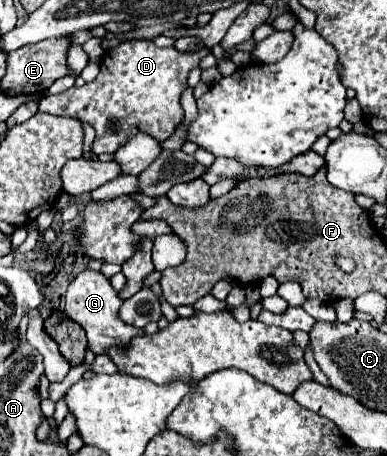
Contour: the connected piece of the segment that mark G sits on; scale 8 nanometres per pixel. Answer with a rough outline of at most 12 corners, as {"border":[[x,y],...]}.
{"border":[[85,269],[65,295],[95,355],[125,347],[143,329],[119,317],[121,297]]}

